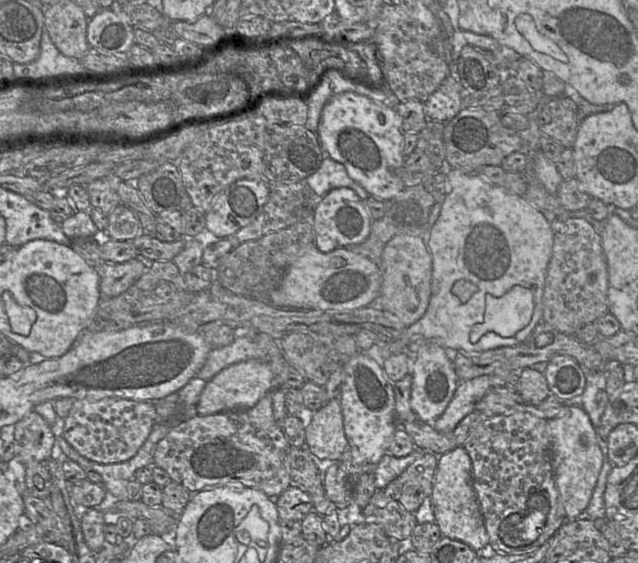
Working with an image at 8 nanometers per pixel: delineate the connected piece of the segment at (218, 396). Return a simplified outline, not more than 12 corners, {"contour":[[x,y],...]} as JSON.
{"contour":[[266,361],[232,364],[206,382],[197,413],[249,409],[273,389]]}

